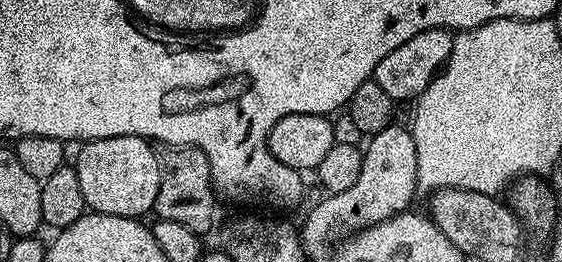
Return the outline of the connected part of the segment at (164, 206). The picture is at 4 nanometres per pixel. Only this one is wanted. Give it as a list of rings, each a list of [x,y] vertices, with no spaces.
[[[177,146],[172,149],[169,157],[164,157],[161,165],[161,181],[159,194],[153,203],[153,212],[167,222],[180,222],[187,226],[187,230],[198,234],[205,231],[213,224],[213,179],[211,166],[207,162],[207,154],[198,148]]]

